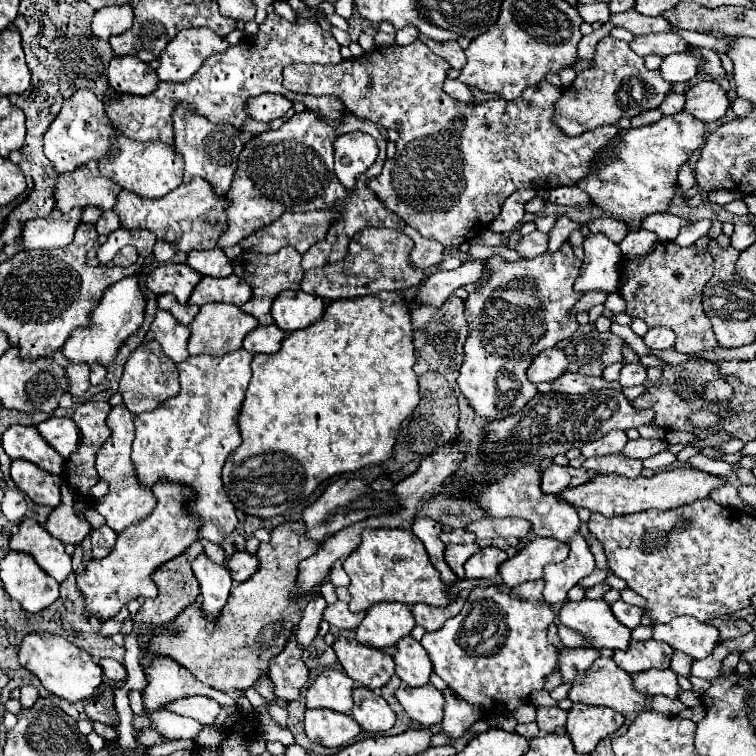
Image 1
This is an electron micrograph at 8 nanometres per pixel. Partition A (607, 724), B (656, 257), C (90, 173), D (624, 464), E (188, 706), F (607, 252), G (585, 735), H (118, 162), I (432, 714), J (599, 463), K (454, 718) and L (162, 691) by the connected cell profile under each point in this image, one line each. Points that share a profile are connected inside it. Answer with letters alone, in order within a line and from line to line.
A G
B
C
D J
E
F
H
I
K
L

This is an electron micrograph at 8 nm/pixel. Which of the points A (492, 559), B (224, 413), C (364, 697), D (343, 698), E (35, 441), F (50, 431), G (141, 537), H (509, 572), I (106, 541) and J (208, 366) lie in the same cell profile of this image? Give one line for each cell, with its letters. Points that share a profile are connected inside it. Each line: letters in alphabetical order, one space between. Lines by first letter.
A
B J
C
D
E
F
G
H
I

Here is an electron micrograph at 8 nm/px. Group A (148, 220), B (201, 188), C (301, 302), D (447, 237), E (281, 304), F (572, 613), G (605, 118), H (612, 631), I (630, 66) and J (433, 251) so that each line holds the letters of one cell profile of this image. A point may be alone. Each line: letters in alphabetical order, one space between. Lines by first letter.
A B
C E
D
F H
G I
J

